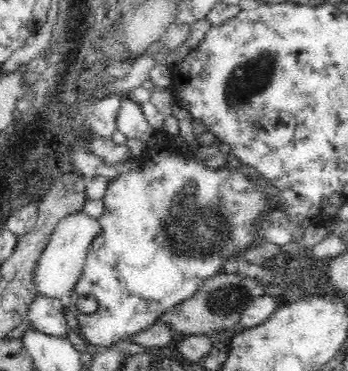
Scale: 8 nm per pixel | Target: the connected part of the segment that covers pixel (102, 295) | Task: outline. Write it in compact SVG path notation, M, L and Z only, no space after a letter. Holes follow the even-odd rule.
M122 95L117 121L117 130L121 134L128 139L135 137L143 141L147 150L141 157L139 169L123 173L108 184L103 199L105 211L98 217L100 233L91 242L83 273L65 300L68 311L77 318L78 330L84 341L98 349L107 349L119 341L131 342L135 333L147 329L163 313L193 297L209 277L223 270L223 262L228 257L242 255L253 242L261 240L258 221L265 212L273 210L261 190L263 183L255 176L237 170L236 164L213 170L194 156L181 156L175 149L175 142L167 140L167 133L149 125L141 106L131 96ZM81 297L95 297L98 301L96 312L79 312L77 301Z

